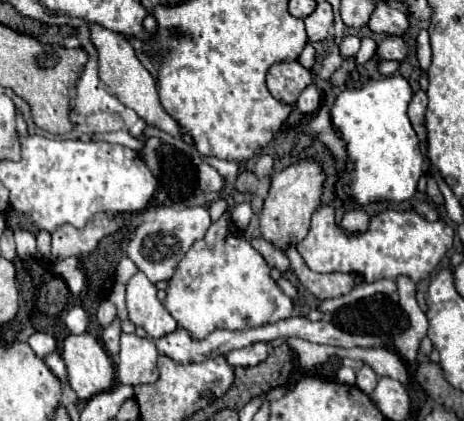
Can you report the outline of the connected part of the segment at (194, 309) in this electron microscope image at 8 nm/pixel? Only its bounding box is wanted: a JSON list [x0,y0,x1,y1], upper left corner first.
[165,209,295,337]

